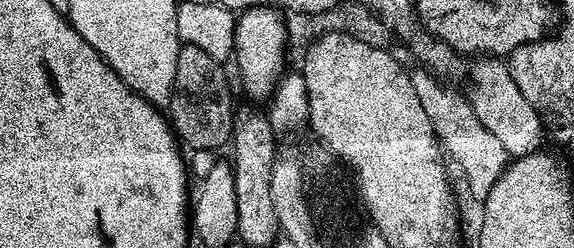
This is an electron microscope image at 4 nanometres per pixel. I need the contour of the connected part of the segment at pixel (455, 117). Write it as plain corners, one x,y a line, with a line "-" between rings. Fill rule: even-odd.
425,69
415,70
410,76
412,89
416,89
416,98
420,105
424,105
424,113
428,113
428,121
432,121
434,136
438,138
439,144
448,156
449,162
462,170
466,178
466,187
475,201
481,201
488,197
492,185
504,173
508,156
504,145
500,145
499,139
484,125
480,125
480,117
472,109
469,98
456,95
449,91
445,82
439,81

